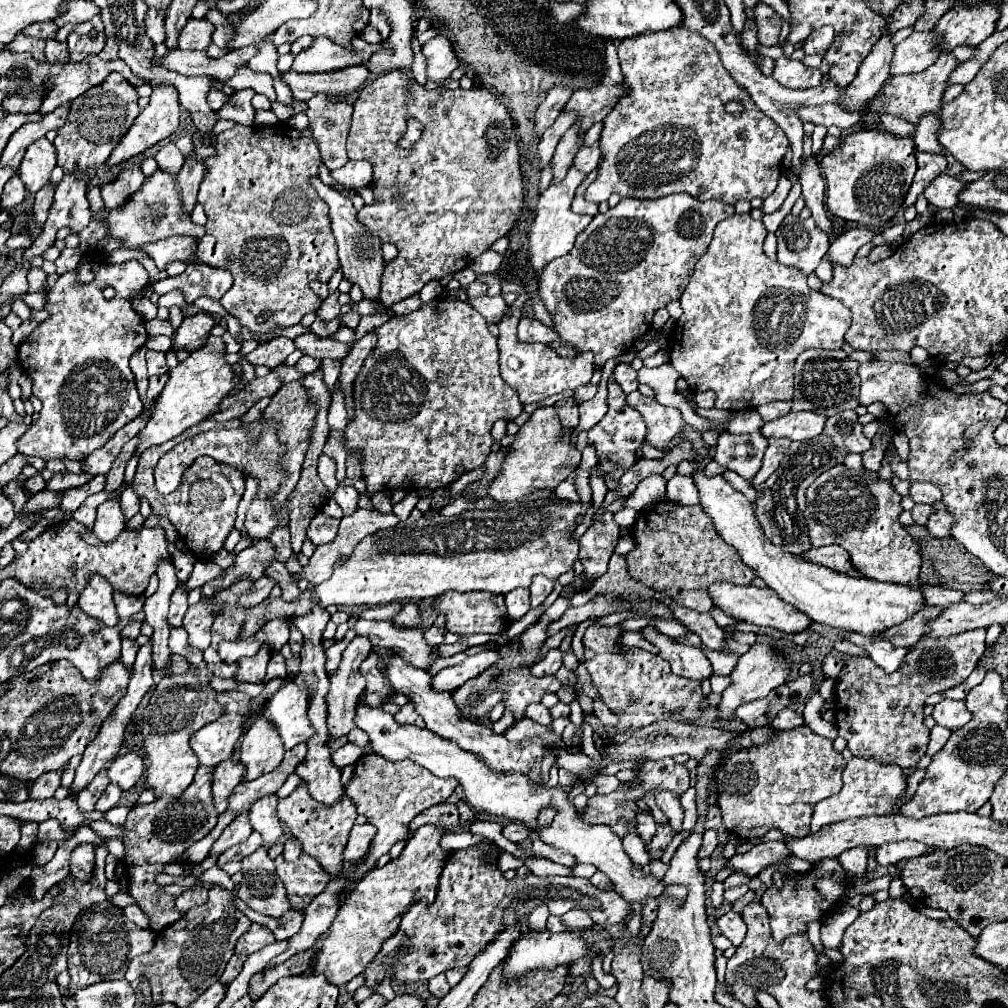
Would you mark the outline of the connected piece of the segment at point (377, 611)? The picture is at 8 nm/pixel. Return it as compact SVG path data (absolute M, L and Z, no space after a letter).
M393 602L385 606L374 606L366 609L360 618L365 620L392 620L401 610L402 604Z

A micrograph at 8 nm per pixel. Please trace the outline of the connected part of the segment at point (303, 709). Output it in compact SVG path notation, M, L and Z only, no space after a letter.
M285 682L279 692L267 700L259 716L273 724L285 750L311 736L311 726L307 726L307 692L293 682Z

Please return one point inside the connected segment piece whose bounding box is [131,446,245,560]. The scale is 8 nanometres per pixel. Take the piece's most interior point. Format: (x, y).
(203, 511)

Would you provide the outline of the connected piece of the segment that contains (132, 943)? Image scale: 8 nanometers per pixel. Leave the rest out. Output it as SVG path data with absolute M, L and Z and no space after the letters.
M107 902L95 904L89 910L83 910L71 928L71 944L69 944L69 976L71 982L65 986L67 994L75 994L79 988L87 988L91 984L103 980L123 980L129 962L145 954L155 944L155 932L143 930L129 922L121 908L109 908Z

